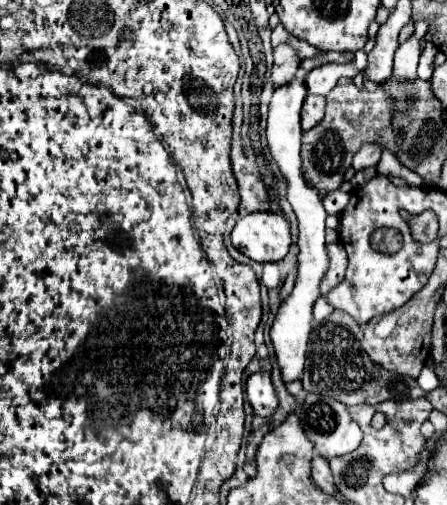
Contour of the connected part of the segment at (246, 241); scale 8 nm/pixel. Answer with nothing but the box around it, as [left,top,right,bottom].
[232,213,292,263]

